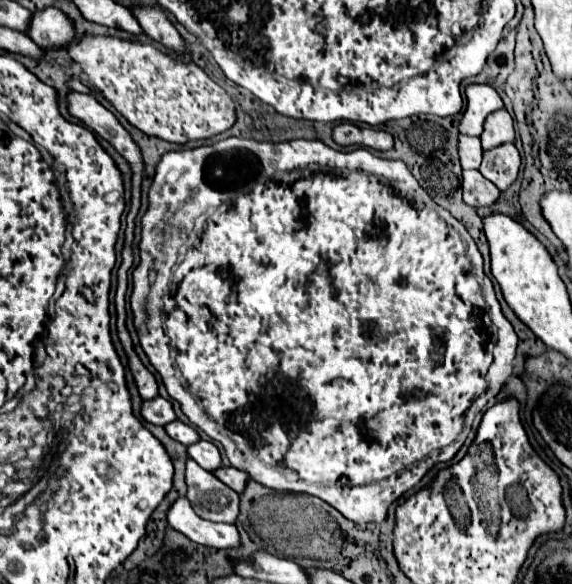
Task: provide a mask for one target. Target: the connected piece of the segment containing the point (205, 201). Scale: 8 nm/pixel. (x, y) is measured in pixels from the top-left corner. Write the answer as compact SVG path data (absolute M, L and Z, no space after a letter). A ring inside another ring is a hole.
M229 137L213 145L169 151L159 161L149 191L149 209L143 215L139 249L141 263L133 271L133 293L129 299L135 315L135 329L143 351L159 371L169 395L181 403L181 411L193 425L219 441L229 463L247 471L253 481L277 491L315 495L355 523L381 523L387 517L389 505L417 485L431 469L431 465L415 465L431 451L444 447L438 454L438 461L449 462L467 439L475 416L497 395L513 369L517 335L501 311L491 279L483 273L483 257L473 237L451 213L447 213L447 209L439 207L427 195L403 161L375 157L363 147L345 153L309 139L259 143L253 139ZM137 277L143 277L143 295L135 293ZM177 369L181 371L181 379L175 375Z

